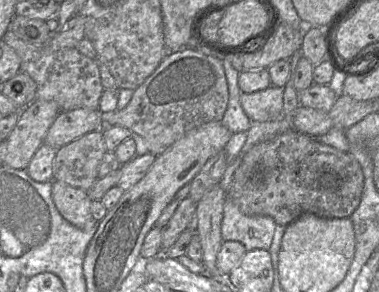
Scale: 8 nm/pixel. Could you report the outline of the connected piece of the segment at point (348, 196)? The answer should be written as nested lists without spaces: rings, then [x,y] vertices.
[[[293,129],[254,145],[243,155],[228,189],[228,197],[245,215],[269,216],[277,225],[288,226],[303,214],[350,218],[360,204],[363,188],[362,168],[350,153],[325,145],[310,135]]]

